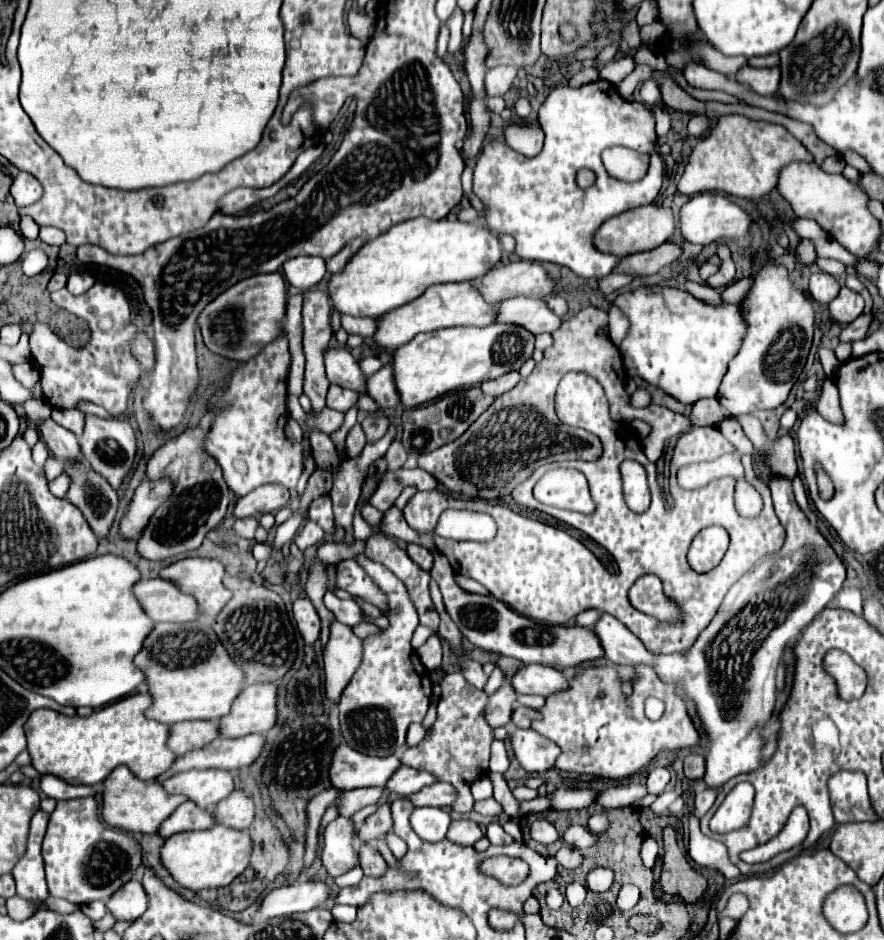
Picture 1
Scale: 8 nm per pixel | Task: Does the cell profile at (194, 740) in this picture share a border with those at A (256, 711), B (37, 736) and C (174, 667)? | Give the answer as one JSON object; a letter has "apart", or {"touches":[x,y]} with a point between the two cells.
{"A":{"touches":[218,728]},"B":{"touches":[168,744]},"C":{"touches":[194,719]}}

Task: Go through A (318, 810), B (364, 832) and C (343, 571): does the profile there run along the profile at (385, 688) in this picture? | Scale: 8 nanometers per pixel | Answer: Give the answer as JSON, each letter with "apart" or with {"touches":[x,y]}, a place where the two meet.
{"A":"apart","B":"apart","C":{"touches":[376,583]}}

